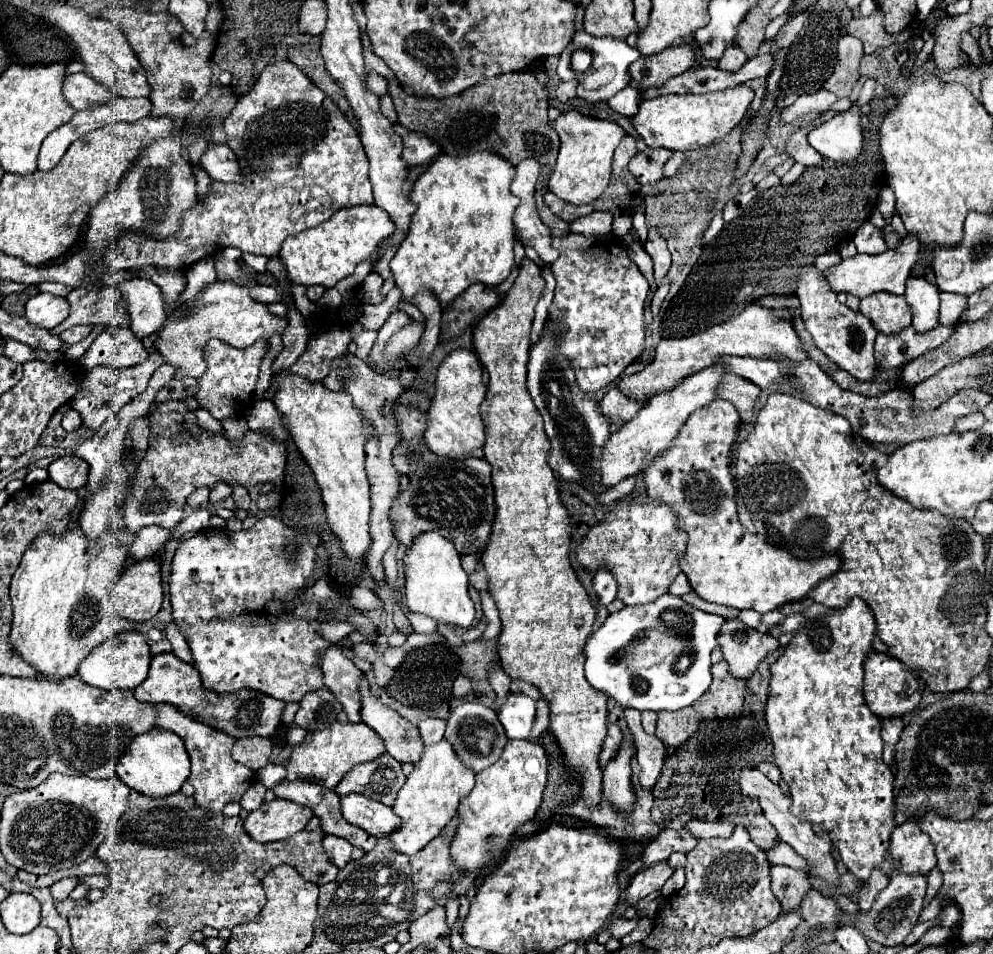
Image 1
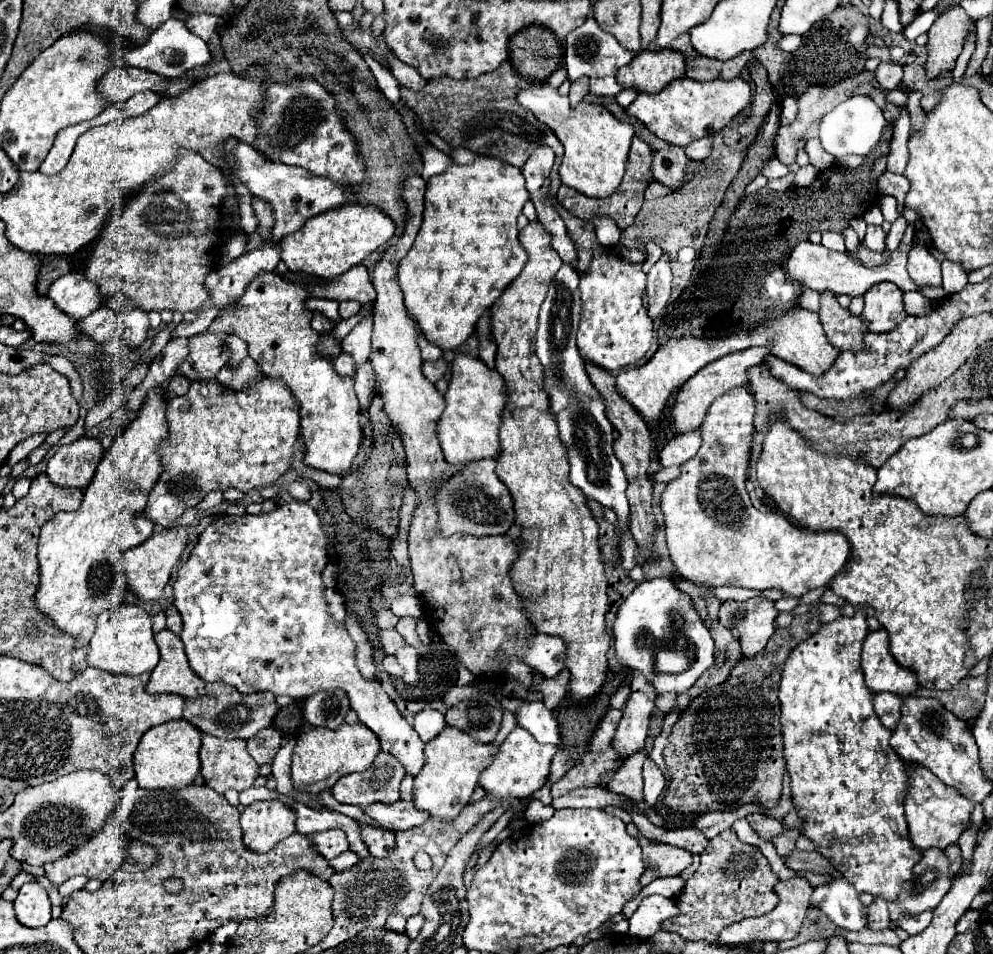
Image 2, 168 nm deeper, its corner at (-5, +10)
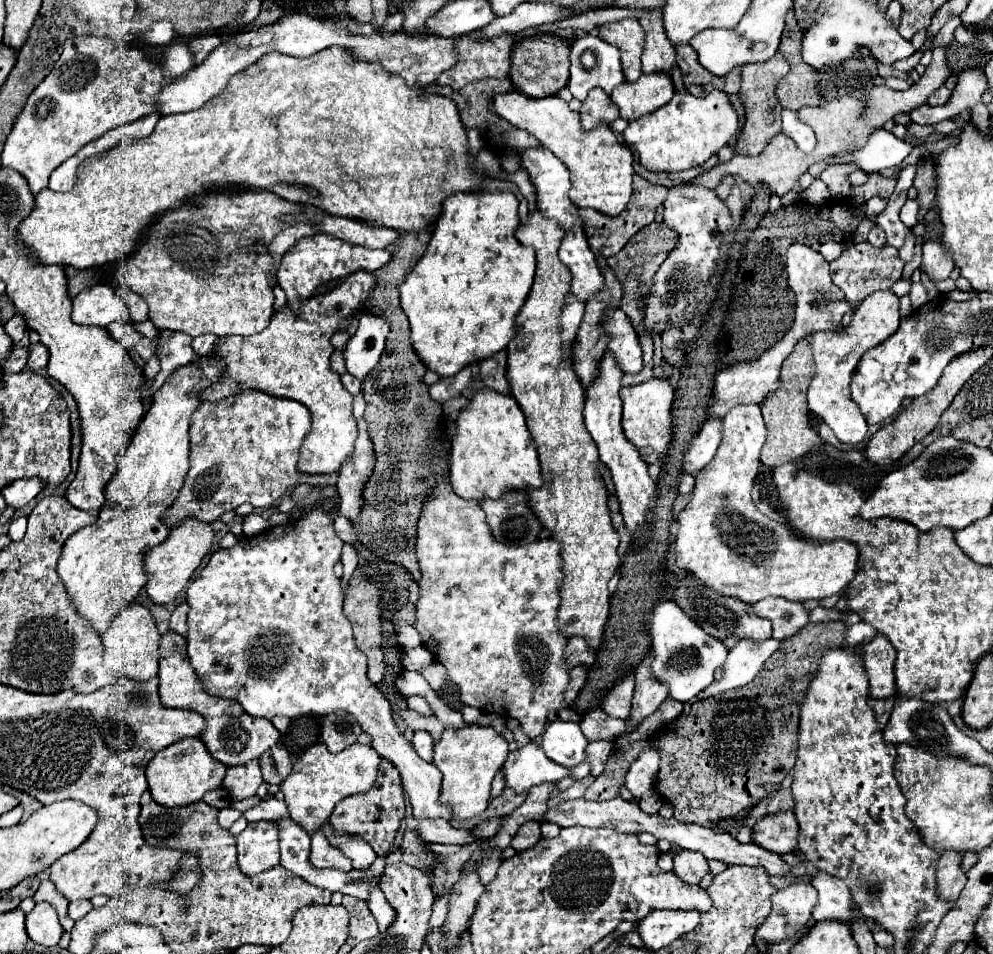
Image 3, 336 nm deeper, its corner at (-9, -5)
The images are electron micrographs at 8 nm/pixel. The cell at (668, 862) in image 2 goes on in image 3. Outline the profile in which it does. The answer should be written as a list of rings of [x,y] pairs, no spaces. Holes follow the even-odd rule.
[[[700,852],[674,854],[674,874],[686,884],[698,884],[708,874],[708,860]]]

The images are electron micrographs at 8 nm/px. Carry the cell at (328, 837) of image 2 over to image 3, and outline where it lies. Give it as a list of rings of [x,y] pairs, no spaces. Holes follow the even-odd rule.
[[[318,830],[312,834],[312,850],[310,864],[314,868],[336,868],[336,870],[352,870],[350,858],[346,858],[338,848],[330,846],[326,836]]]

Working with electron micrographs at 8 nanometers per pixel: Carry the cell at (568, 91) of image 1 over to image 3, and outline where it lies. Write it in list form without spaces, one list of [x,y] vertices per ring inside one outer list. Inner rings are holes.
[[[592,88],[588,98],[582,102],[582,126],[586,130],[596,128],[598,124],[612,124],[618,118],[618,108],[610,102],[610,96],[602,88]]]

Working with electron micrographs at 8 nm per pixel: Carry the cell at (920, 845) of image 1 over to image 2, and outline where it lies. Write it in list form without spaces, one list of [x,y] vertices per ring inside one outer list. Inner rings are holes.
[[[910,763],[910,765],[914,765],[914,767],[908,773],[910,775],[908,793],[904,799],[910,841],[920,851],[926,851],[930,847],[946,849],[948,845],[956,843],[958,837],[962,835],[962,829],[966,827],[966,823],[970,819],[968,815],[972,813],[974,803],[968,801],[966,797],[962,797],[960,793],[956,793],[952,787],[942,785],[942,781],[938,777],[934,777],[922,765],[918,765],[918,763]]]

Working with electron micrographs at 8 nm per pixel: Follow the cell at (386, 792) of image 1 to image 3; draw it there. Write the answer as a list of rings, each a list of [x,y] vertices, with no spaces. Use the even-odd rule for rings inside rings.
[[[382,760],[374,786],[364,794],[354,794],[354,796],[348,796],[346,800],[340,800],[328,824],[332,824],[336,834],[358,836],[364,842],[368,842],[378,856],[386,856],[392,852],[394,838],[402,818],[404,818],[404,794],[402,794],[400,774],[388,760]]]

